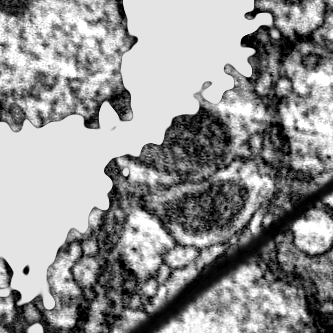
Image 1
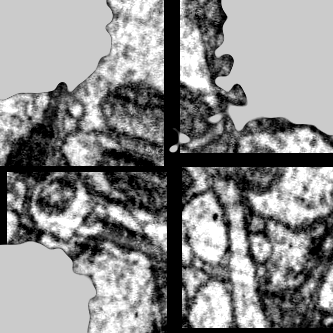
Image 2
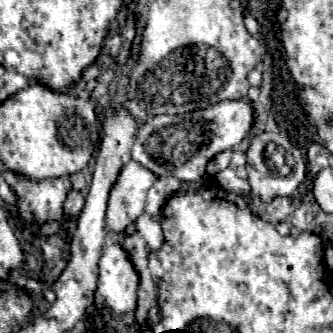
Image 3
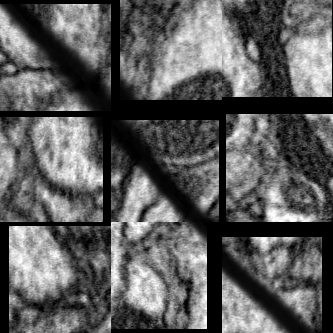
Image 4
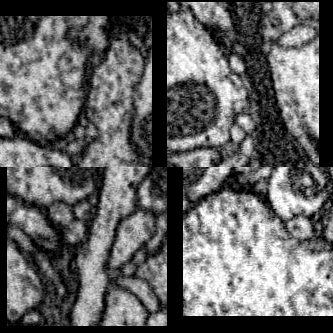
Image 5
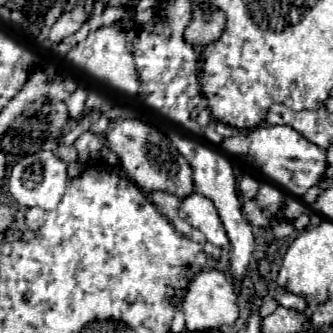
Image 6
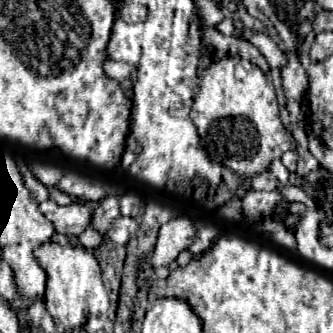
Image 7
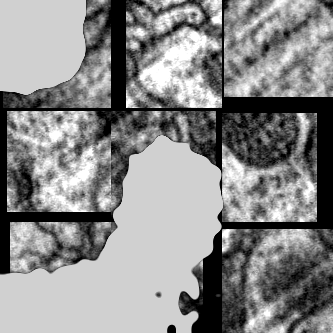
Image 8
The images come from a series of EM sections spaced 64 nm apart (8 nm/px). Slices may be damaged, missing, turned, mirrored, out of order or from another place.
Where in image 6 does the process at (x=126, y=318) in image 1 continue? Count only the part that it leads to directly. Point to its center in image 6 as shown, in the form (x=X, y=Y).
(x=210, y=300)

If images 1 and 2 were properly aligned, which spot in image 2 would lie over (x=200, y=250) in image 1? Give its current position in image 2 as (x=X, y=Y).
(x=140, y=220)

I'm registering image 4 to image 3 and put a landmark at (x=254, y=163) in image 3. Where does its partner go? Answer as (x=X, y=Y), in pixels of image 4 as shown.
(x=269, y=199)

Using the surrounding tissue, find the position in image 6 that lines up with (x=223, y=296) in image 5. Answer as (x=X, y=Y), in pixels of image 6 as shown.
(x=116, y=284)

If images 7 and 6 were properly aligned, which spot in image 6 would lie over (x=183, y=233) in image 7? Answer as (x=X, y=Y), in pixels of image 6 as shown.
(x=200, y=216)

